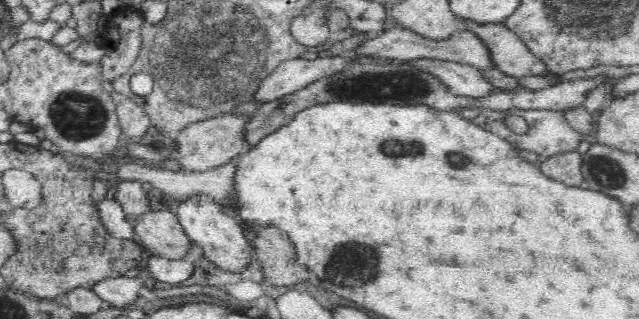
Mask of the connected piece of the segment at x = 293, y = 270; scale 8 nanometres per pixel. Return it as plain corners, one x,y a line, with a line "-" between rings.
267,226
250,236
259,250
257,262
265,275
265,284
289,287
309,280
309,270
296,259
297,252
287,233

